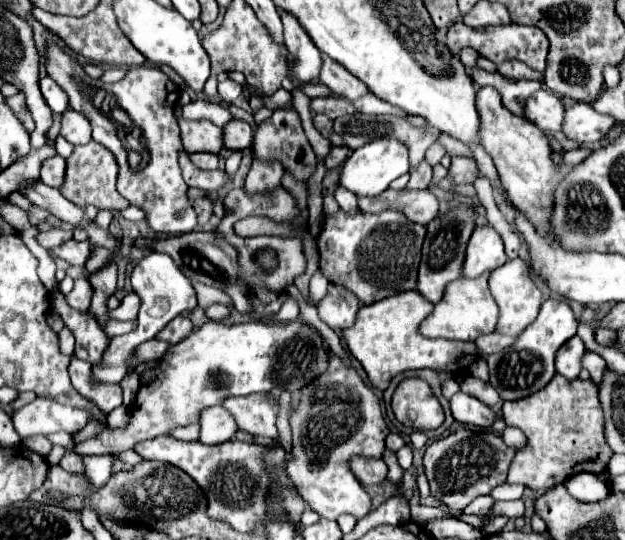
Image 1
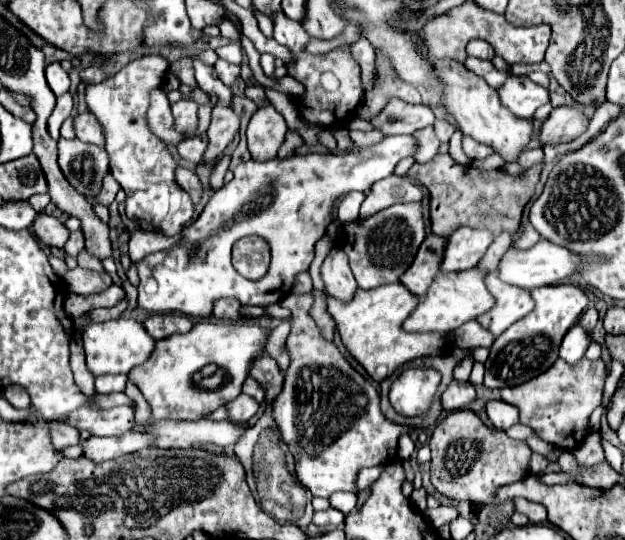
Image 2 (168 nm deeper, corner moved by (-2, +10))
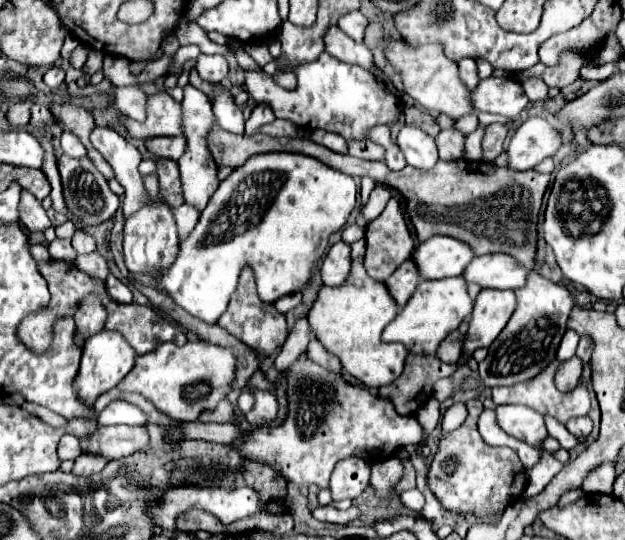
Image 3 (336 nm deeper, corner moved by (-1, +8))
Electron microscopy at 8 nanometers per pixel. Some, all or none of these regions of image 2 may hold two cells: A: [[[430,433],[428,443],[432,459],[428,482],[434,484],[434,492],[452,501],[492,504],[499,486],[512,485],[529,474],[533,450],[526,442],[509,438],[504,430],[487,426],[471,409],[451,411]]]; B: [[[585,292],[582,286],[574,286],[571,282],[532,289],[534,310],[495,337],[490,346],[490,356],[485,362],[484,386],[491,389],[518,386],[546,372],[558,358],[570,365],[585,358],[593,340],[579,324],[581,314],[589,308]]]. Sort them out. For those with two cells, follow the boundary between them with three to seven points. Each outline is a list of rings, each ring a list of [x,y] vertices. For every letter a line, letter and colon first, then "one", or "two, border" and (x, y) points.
A: one
B: two, border (578, 323), (563, 336), (558, 348), (559, 357)

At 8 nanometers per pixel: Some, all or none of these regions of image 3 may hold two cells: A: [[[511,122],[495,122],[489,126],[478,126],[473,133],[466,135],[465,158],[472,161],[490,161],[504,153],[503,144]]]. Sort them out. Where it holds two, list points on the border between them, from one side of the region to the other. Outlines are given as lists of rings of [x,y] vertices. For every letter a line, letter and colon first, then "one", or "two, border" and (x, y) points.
A: two, border (486, 128), (481, 141), (481, 159)

